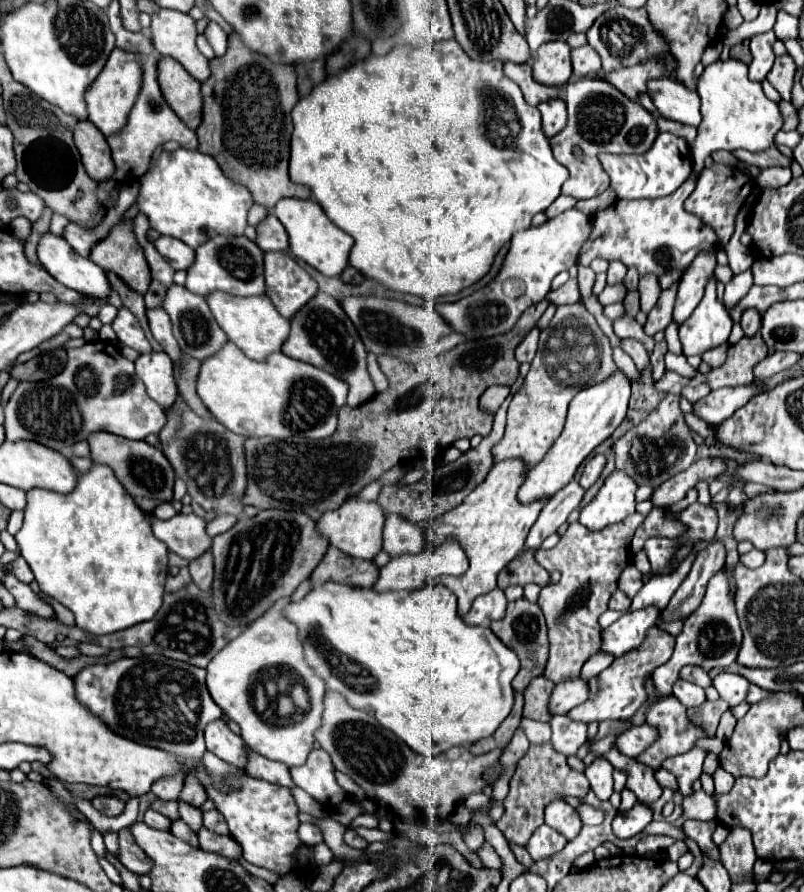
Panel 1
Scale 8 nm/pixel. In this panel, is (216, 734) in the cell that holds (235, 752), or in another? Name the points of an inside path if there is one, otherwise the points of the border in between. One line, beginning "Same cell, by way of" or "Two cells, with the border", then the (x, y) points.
Same cell, by way of (225, 745)

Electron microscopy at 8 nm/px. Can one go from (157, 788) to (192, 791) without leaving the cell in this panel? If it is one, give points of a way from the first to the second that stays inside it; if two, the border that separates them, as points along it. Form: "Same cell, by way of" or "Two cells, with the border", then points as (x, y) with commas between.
Two cells, with the border (178, 801), (179, 793), (181, 792), (181, 789), (184, 785), (184, 780)

